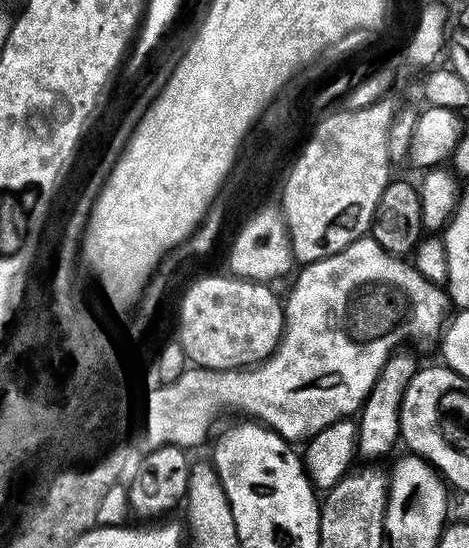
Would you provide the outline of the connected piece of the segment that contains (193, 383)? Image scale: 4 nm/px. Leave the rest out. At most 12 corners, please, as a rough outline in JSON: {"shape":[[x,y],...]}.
{"shape":[[371,236],[307,263],[266,361],[158,386],[192,448],[220,402],[289,440],[359,411],[450,299]]}

